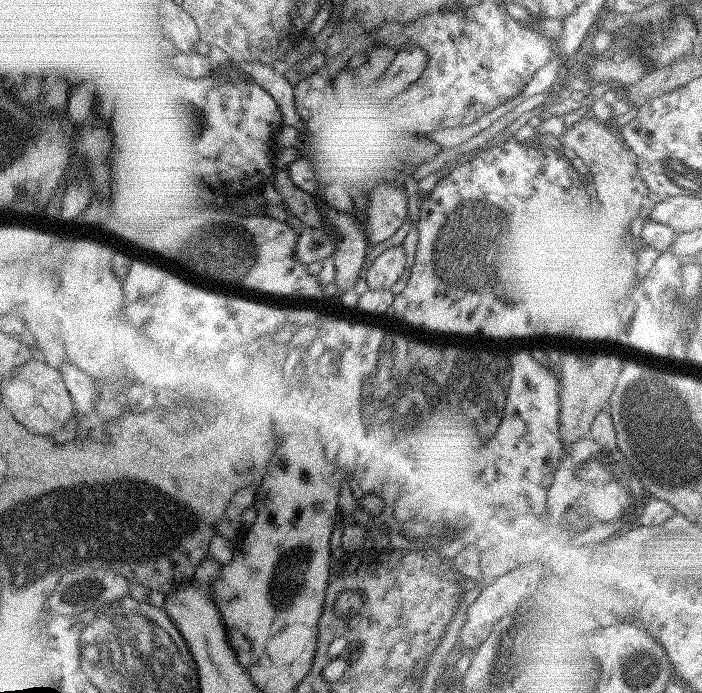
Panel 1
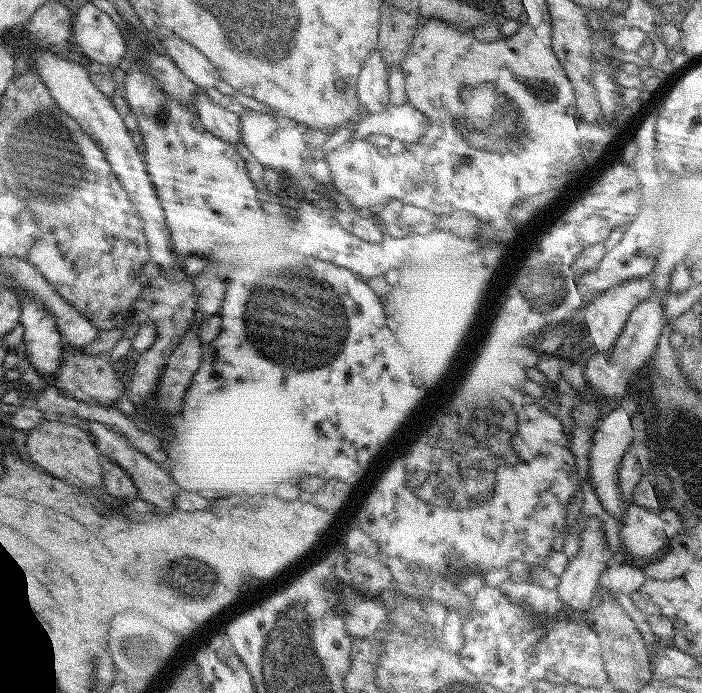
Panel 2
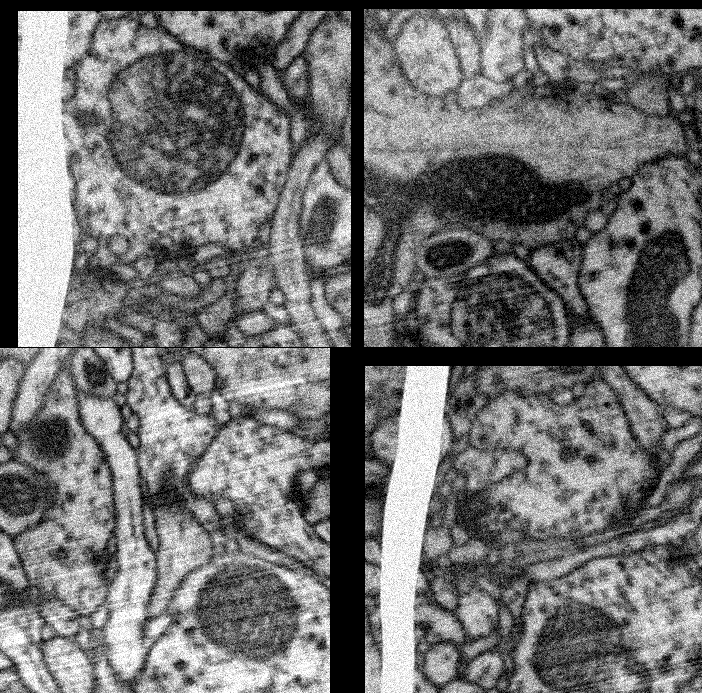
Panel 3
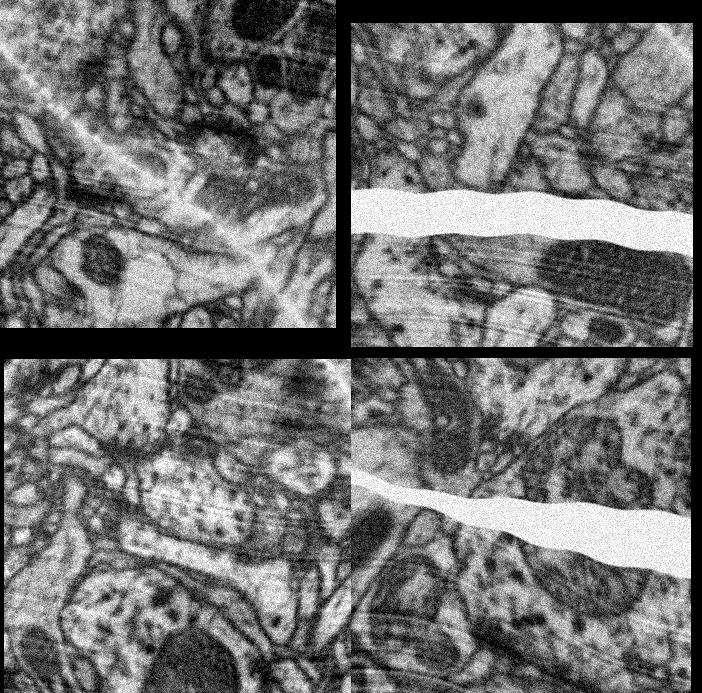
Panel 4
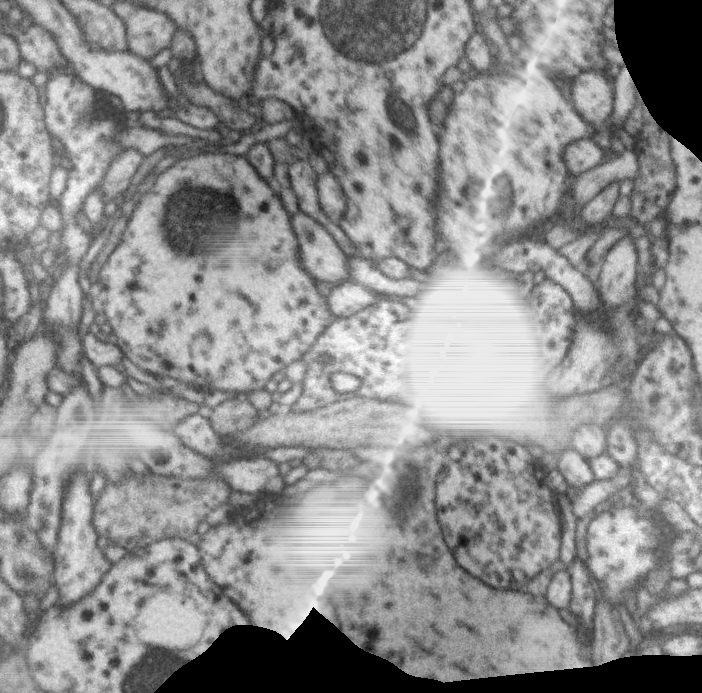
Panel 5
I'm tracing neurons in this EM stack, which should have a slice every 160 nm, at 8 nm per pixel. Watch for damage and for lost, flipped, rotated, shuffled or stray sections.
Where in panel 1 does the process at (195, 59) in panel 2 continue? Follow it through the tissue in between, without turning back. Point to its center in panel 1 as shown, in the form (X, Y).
(178, 27)

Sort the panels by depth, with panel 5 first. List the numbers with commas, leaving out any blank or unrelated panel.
5, 2, 3, 1, 4

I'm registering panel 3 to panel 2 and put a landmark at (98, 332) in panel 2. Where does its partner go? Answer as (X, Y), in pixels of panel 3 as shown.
(59, 605)

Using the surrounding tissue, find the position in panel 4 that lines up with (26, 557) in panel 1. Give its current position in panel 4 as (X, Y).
(663, 297)

